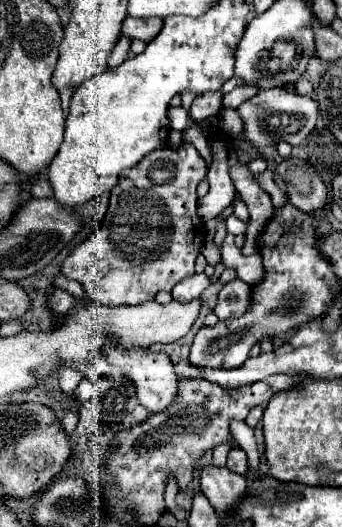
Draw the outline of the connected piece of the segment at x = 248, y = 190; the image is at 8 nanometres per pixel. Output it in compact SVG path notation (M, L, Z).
M236 163L230 169L230 175L234 179L234 185L238 189L238 195L242 197L242 201L246 203L248 211L250 211L250 225L246 231L246 243L241 248L244 255L252 255L256 251L256 233L260 233L260 227L264 227L264 219L270 217L272 213L272 203L270 203L270 195L252 181L250 171L242 171L242 163Z

